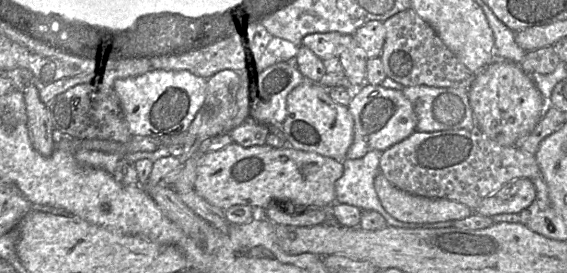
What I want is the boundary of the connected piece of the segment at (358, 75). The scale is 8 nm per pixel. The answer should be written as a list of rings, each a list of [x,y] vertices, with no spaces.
[[[344,35],[343,51],[340,61],[349,82],[353,87],[360,88],[366,83],[367,56],[353,35]]]

